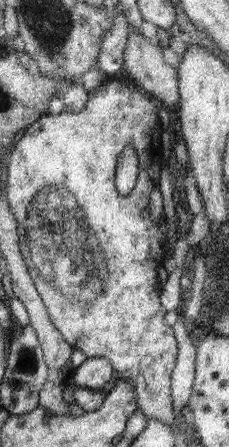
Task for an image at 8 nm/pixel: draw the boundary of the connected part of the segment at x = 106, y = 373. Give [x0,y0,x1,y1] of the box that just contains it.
[73,357,113,390]

